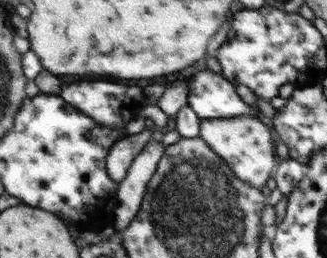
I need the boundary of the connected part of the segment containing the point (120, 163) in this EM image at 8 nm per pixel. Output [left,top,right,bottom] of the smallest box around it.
[106,122,157,184]

